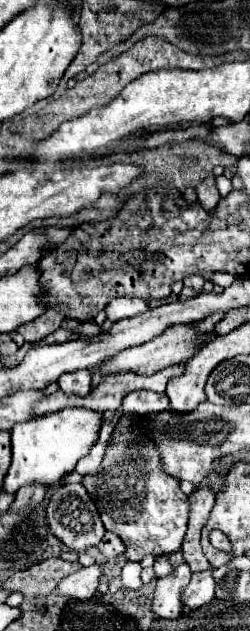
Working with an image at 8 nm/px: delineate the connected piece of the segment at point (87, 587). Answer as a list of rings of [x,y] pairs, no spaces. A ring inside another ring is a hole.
[[[93,564],[93,566],[87,566],[87,568],[81,568],[79,572],[63,578],[55,592],[59,596],[63,596],[65,600],[89,600],[95,596],[97,592],[97,584],[99,584],[99,578],[101,578],[103,570],[99,564]]]

